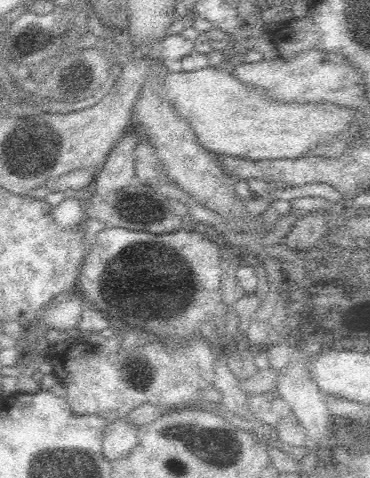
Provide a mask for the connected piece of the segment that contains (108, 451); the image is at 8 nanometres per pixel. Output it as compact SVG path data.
M116 418L108 424L104 436L104 458L118 460L132 452L138 444L138 428L128 418Z

